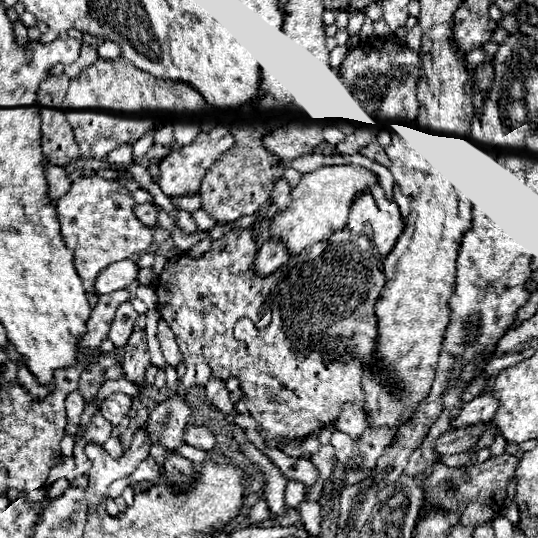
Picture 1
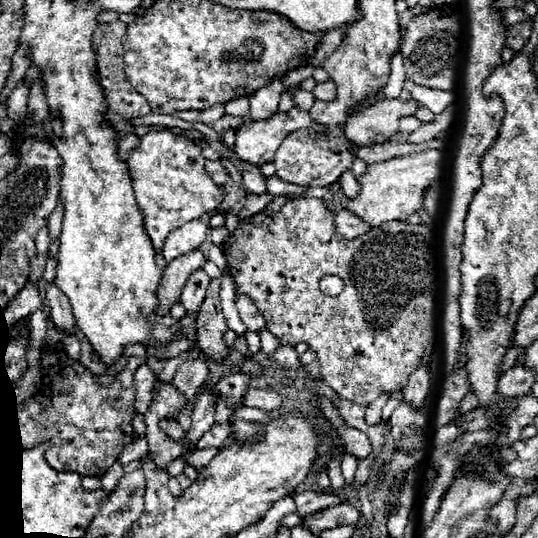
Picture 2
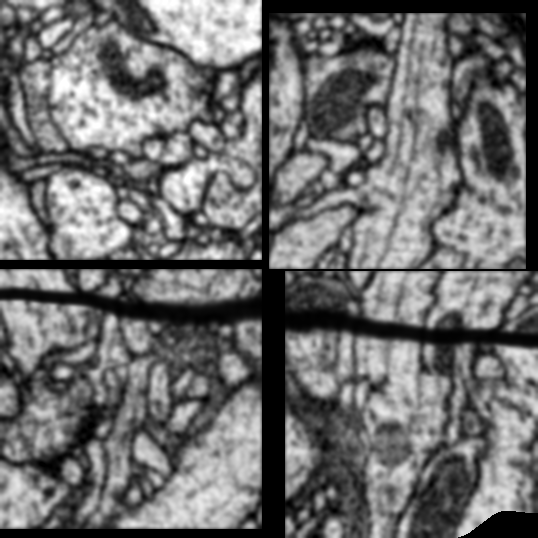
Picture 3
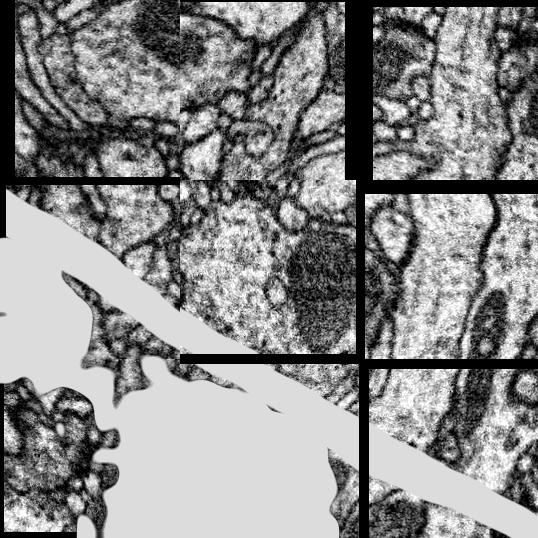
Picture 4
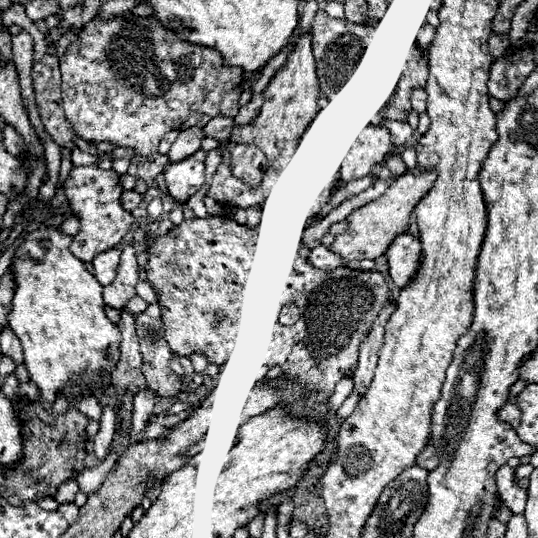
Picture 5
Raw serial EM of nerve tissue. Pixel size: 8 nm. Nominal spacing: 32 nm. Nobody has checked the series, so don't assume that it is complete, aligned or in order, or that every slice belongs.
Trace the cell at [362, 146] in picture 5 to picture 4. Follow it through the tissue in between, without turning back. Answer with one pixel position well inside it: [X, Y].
[328, 107]

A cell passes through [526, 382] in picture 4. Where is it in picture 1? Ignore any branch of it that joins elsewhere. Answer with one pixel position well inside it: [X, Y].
[482, 408]

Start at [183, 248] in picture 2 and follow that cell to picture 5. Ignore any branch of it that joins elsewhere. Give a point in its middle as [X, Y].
[105, 266]

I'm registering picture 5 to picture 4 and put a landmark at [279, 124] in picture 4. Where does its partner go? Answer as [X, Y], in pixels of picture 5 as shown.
[272, 148]

